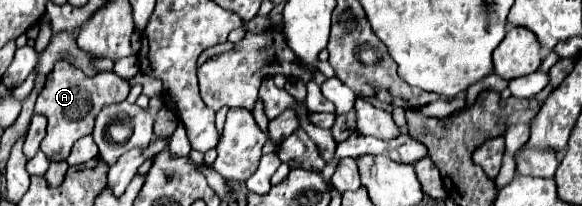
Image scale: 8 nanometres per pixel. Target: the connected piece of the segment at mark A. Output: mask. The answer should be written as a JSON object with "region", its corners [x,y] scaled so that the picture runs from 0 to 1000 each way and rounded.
{"region":[[[100,301],[100,320],[93,320],[93,340],[86,350],[86,379],[79,379],[79,417],[72,427],[72,456],[65,466],[58,524],[62,553],[76,553],[82,573],[82,641],[79,670],[72,680],[69,728],[82,757],[86,786],[113,777],[127,689],[141,660],[158,650],[168,544],[179,515],[213,495],[220,447],[223,447],[220,398],[199,369],[196,350],[175,350],[151,379],[131,320],[120,320],[117,301]]]}

